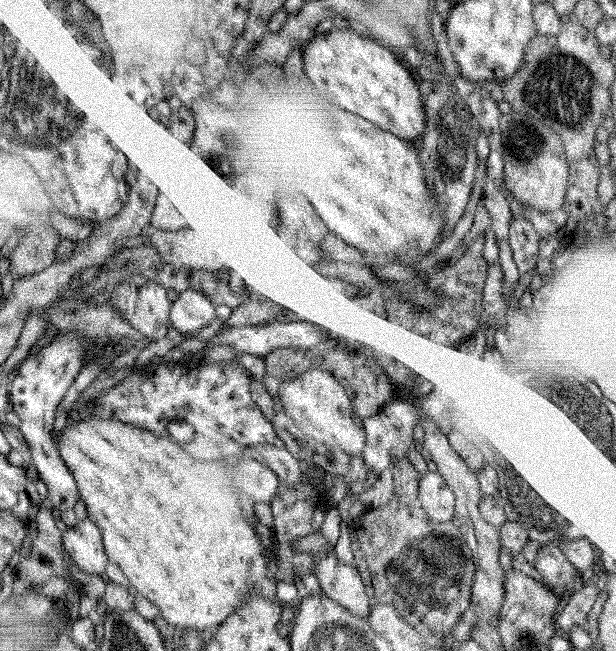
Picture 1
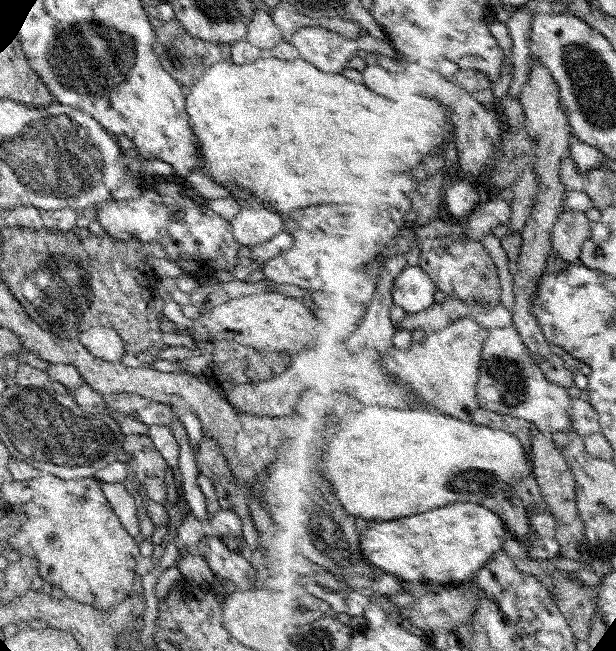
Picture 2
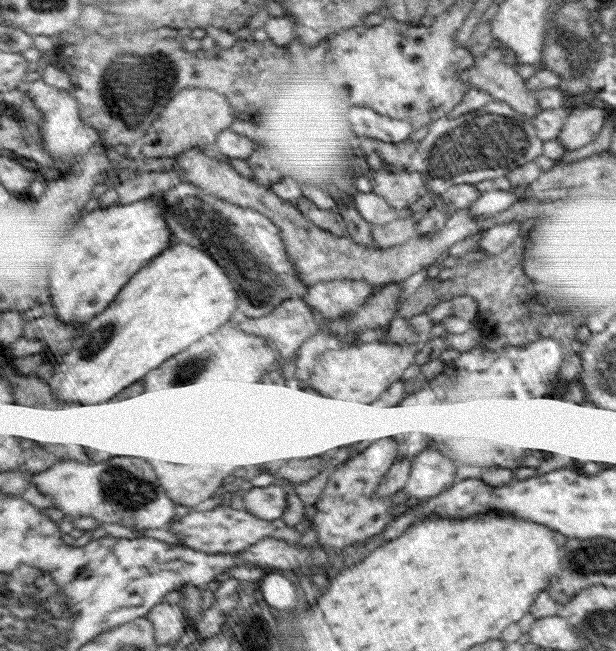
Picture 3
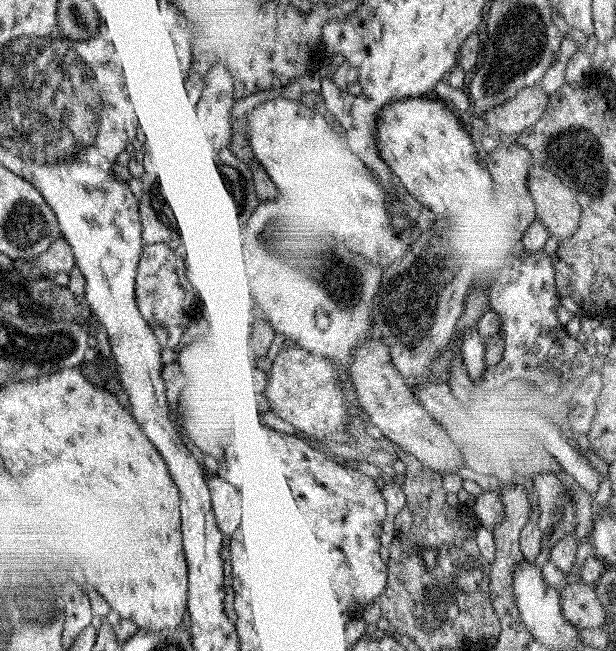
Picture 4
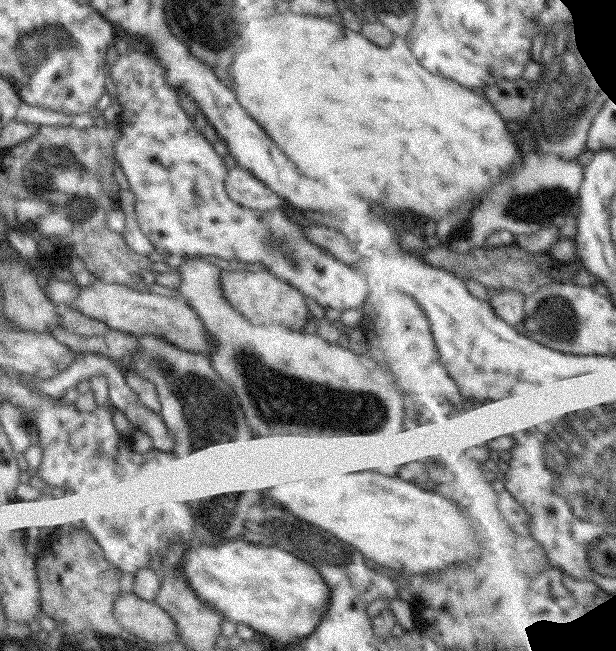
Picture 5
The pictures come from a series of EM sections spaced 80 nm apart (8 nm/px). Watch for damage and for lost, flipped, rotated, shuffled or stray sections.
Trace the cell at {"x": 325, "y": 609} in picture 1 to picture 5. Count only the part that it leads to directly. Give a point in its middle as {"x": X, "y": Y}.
{"x": 50, "y": 51}

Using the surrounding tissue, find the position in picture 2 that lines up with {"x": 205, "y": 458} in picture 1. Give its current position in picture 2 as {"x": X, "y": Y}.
{"x": 303, "y": 212}

